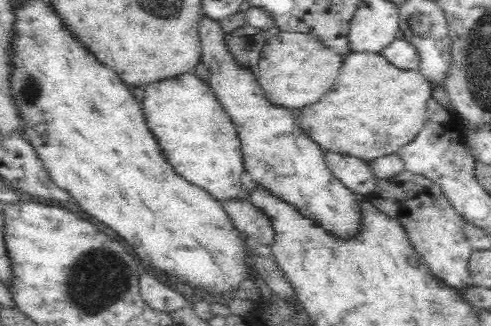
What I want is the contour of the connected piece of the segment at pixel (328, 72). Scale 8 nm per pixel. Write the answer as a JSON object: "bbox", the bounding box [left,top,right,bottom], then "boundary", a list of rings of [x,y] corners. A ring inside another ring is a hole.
{"bbox":[256,32,344,108],"boundary":[[[302,32],[267,34],[261,58],[256,69],[256,79],[265,98],[275,106],[300,108],[319,102],[335,84],[344,57],[325,46],[317,37]]]}

